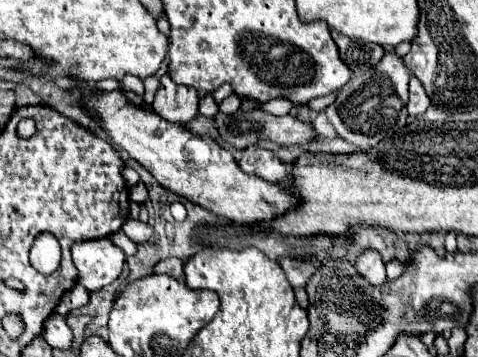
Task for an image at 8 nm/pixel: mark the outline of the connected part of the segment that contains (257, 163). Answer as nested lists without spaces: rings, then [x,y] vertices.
[[[258,145],[246,147],[240,153],[238,165],[244,173],[256,175],[268,183],[282,183],[282,181],[286,181],[286,177],[290,177],[286,165],[272,151],[260,149]]]

